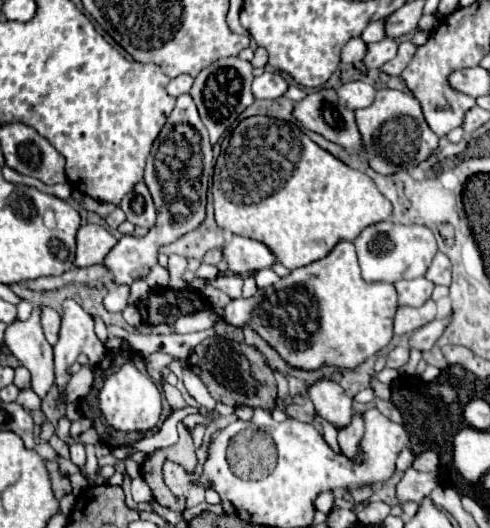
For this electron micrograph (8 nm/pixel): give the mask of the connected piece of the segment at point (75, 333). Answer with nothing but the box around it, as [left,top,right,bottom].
[54,300,107,390]

